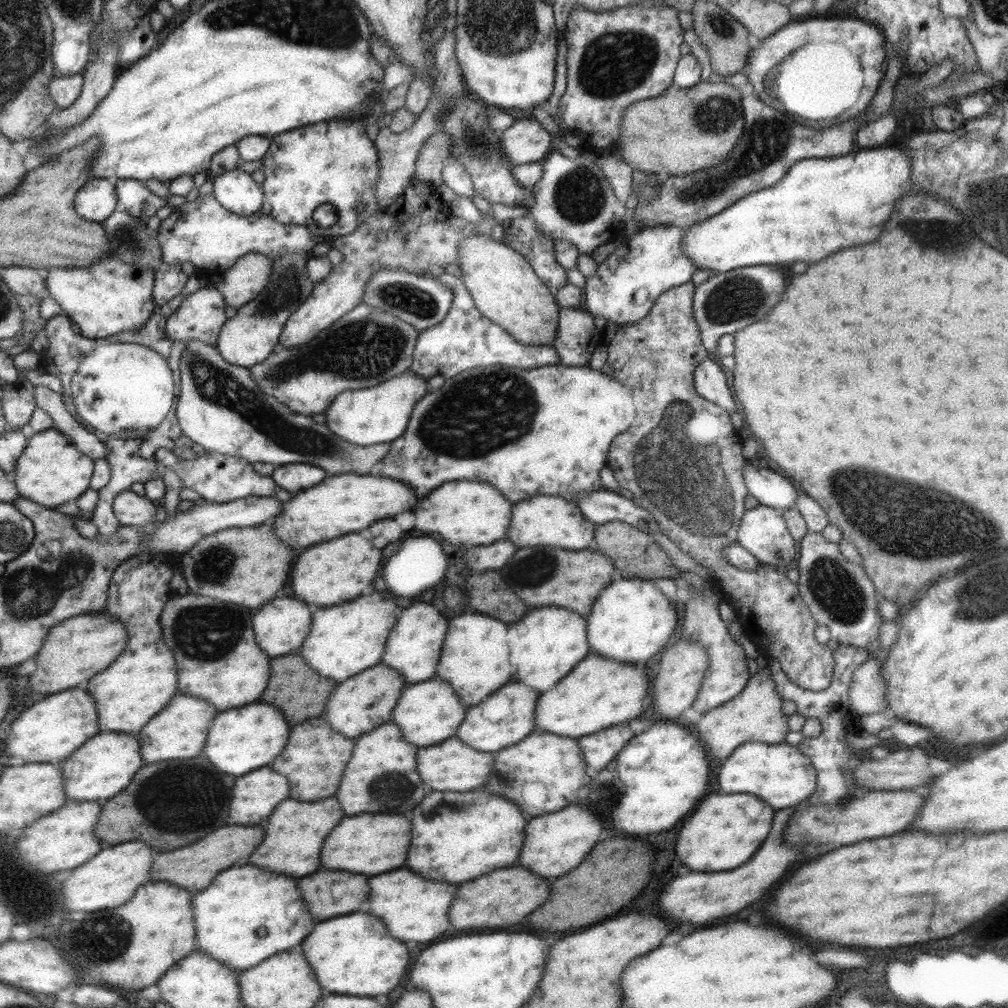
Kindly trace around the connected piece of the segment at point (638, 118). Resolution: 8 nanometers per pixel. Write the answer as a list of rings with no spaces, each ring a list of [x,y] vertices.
[[[700,81],[692,88],[672,84],[664,94],[630,104],[624,110],[616,149],[633,170],[664,176],[686,176],[712,168],[728,158],[744,133],[742,95],[726,81]]]

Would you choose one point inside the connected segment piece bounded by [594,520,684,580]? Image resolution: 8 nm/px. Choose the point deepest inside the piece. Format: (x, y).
(635, 554)

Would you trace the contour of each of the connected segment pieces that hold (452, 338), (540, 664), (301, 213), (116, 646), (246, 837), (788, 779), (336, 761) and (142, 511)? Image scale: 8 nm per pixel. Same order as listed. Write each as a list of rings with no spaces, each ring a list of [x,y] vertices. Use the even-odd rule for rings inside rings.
[[[444,272],[442,276],[435,276],[440,283],[452,287],[454,300],[448,310],[448,314],[440,324],[420,331],[413,352],[412,370],[420,376],[444,376],[452,378],[462,371],[476,367],[488,367],[494,365],[506,365],[516,368],[532,369],[548,364],[560,364],[560,355],[554,346],[538,344],[538,346],[526,346],[516,342],[510,333],[506,332],[498,323],[486,318],[482,311],[478,310],[474,297],[468,292],[466,283],[454,274]]]
[[[554,606],[530,610],[522,620],[508,628],[510,642],[510,678],[514,682],[526,684],[538,692],[552,690],[564,676],[591,652],[588,644],[588,622],[586,617],[580,616],[574,610],[562,610]],[[514,654],[524,656],[524,660],[512,660]],[[514,666],[514,668],[512,668]],[[518,666],[518,668],[516,668]]]
[[[342,116],[327,121],[306,125],[295,130],[281,133],[271,138],[272,144],[262,159],[264,170],[264,194],[265,200],[270,203],[271,216],[285,225],[306,226],[310,232],[321,236],[341,237],[353,233],[362,221],[378,213],[380,204],[376,198],[376,187],[380,177],[379,150],[375,148],[375,142],[368,138],[361,117],[352,118]],[[329,202],[336,206],[338,219],[330,227],[319,226],[313,220],[313,212],[321,204]],[[362,204],[364,210],[356,212],[356,206]]]
[[[106,613],[74,616],[52,627],[36,658],[36,670],[29,676],[30,688],[38,694],[83,687],[95,674],[106,670],[128,644],[126,624]]]
[[[222,826],[192,846],[182,847],[178,852],[174,850],[155,856],[152,863],[152,881],[170,882],[195,894],[210,885],[214,877],[232,867],[240,858],[248,858],[262,842],[262,838],[264,834],[258,826]]]
[[[746,742],[740,745],[734,754],[724,761],[718,786],[728,792],[748,792],[768,802],[774,810],[782,810],[788,806],[797,806],[806,801],[817,788],[817,772],[806,754],[800,748],[787,742],[766,744],[766,742]]]
[[[310,718],[294,726],[290,731],[290,738],[282,754],[272,764],[278,774],[284,774],[290,782],[290,796],[300,802],[312,802],[320,798],[334,796],[342,778],[342,770],[352,756],[354,739],[346,738],[344,734],[332,730],[326,718]]]
[[[130,490],[122,492],[114,498],[113,510],[118,521],[124,525],[150,528],[157,522],[157,507],[153,502]]]

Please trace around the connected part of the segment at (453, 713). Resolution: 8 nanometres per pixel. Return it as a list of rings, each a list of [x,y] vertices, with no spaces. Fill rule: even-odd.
[[[428,680],[407,685],[402,691],[398,704],[394,707],[394,720],[396,726],[400,726],[404,738],[422,748],[422,746],[434,746],[454,737],[458,732],[458,726],[464,721],[468,707],[454,694],[454,688],[448,682],[442,680]]]

